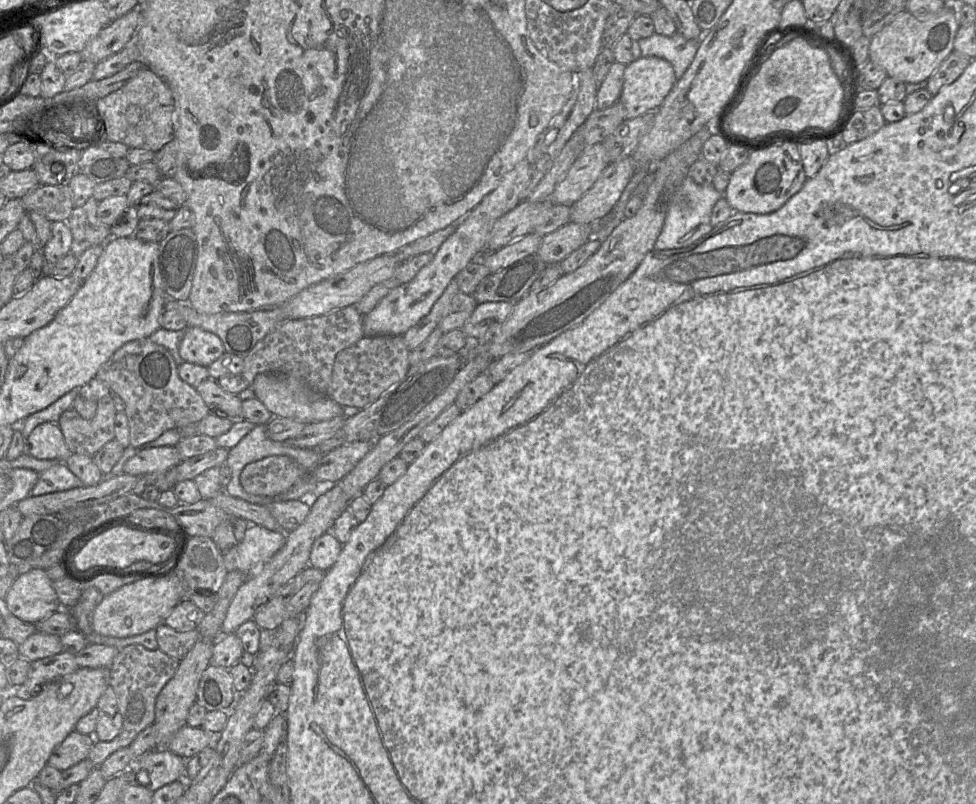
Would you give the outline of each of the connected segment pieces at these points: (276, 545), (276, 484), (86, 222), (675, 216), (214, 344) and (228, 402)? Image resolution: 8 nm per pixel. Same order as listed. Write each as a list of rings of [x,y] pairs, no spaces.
[[[255,523],[249,524],[245,536],[238,542],[236,550],[236,570],[246,575],[246,579],[257,572],[285,544],[286,533],[269,530]]]
[[[274,455],[247,464],[241,475],[243,489],[255,496],[274,497],[311,479],[311,470],[285,455]]]
[[[91,196],[82,206],[74,208],[66,220],[72,233],[69,252],[76,256],[92,246],[104,245],[111,238],[110,226],[97,217],[98,204],[99,201]]]
[[[686,177],[668,199],[664,225],[655,242],[654,250],[684,248],[708,234],[713,228],[711,225],[713,207],[723,196],[724,194],[718,192],[713,185],[701,186],[690,177]]]
[[[187,327],[179,345],[184,362],[208,367],[225,352],[221,339],[199,327]]]
[[[208,378],[195,387],[211,413],[231,420],[243,419],[242,400],[223,390],[216,380]]]

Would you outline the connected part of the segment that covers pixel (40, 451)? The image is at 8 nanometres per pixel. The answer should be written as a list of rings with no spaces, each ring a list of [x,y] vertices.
[[[44,422],[34,428],[25,440],[24,453],[64,463],[71,455],[58,423],[53,422]]]

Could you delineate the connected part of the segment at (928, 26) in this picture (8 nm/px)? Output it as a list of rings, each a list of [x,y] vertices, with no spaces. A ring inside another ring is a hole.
[[[946,5],[935,16],[914,16],[905,9],[871,38],[869,59],[883,68],[887,76],[906,84],[927,81],[954,50],[959,27],[956,5]]]

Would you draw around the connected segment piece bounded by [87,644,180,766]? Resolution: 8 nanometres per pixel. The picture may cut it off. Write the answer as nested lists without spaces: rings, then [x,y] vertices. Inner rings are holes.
[[[140,644],[119,649],[110,667],[109,685],[117,696],[118,712],[123,719],[122,730],[111,741],[95,741],[87,759],[99,766],[115,751],[129,747],[141,731],[154,723],[156,699],[174,676],[179,662],[159,649],[149,650]]]

